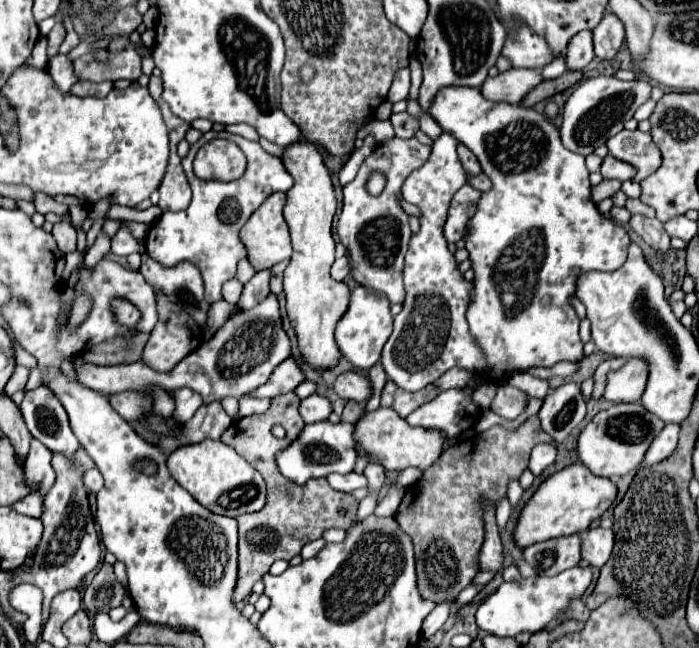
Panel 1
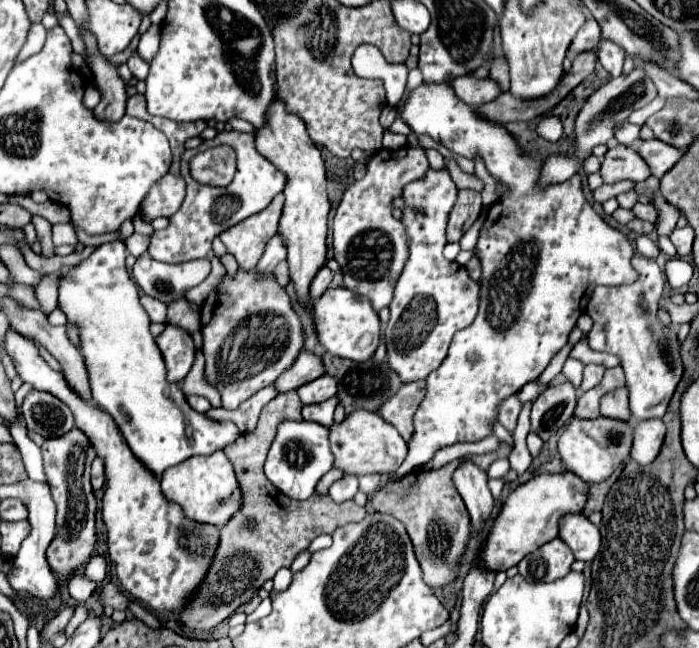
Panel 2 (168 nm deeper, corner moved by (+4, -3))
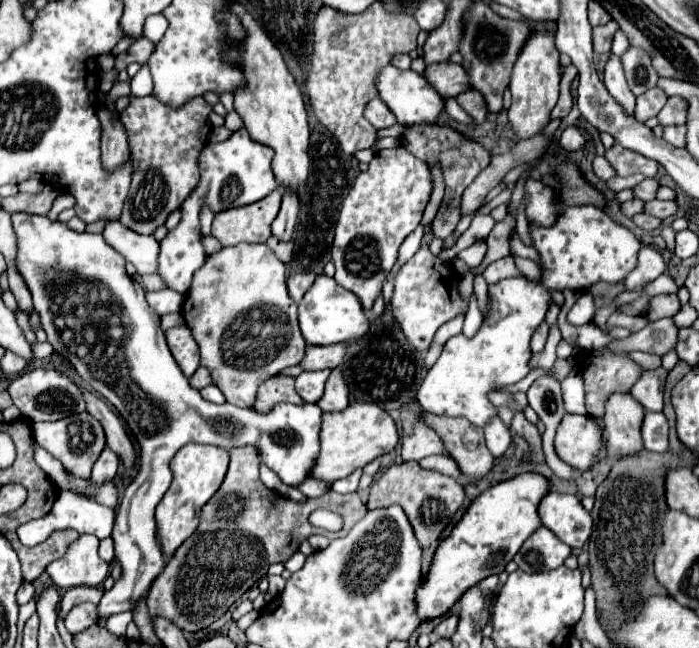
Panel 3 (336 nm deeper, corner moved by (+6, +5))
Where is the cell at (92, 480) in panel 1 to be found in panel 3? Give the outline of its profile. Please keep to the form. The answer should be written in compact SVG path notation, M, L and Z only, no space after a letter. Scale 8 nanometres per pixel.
M105 447L103 453L99 455L99 459L97 459L95 465L93 465L93 477L95 477L95 481L105 481L105 479L115 477L117 467L119 467L119 457L117 457L117 453L113 453L113 451L109 451L109 449Z

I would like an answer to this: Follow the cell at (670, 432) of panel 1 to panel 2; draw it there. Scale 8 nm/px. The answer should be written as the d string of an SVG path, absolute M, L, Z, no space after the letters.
M649 419L649 421L639 421L635 425L635 439L633 439L633 449L631 457L639 465L649 465L655 461L661 449L661 439L663 439L663 421L661 419Z

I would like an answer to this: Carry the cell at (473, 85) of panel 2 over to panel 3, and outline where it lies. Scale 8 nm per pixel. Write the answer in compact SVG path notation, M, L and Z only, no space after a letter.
M455 63L427 65L423 77L429 79L429 85L433 85L433 89L441 93L441 97L457 97L461 91L469 89L469 79L465 69Z

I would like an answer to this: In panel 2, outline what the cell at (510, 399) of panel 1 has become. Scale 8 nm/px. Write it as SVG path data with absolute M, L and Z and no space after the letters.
M509 395L507 399L503 399L503 401L499 403L497 421L499 421L507 431L513 431L513 429L515 429L515 423L517 423L517 417L519 417L519 411L521 411L521 403L519 403L517 395Z

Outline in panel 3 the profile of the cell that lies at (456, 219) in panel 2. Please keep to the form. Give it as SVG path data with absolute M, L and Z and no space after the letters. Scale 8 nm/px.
M409 125L409 127L405 127L405 133L401 135L401 145L405 149L409 149L409 153L413 153L417 159L425 161L427 167L441 165L441 173L443 173L443 181L445 181L445 197L437 211L435 223L431 227L433 227L435 237L447 239L455 231L455 227L461 219L459 203L461 203L463 191L489 165L491 155L481 143L463 137L459 131L455 131L453 127L447 127L447 125Z

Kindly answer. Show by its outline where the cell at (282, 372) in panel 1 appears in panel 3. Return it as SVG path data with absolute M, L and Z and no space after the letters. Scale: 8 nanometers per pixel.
M309 345L301 365L305 367L305 371L335 369L341 365L341 361L345 357L345 349L347 349L347 345L327 345L327 347Z

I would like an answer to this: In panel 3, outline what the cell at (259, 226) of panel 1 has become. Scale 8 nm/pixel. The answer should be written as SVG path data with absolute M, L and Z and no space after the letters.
M275 189L257 203L233 207L215 213L211 235L221 245L237 243L265 243L271 237L271 223L281 207L281 189Z

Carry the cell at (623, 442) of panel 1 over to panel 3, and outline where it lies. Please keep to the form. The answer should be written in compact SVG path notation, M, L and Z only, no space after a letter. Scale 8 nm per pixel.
M565 415L555 435L555 451L561 461L577 471L593 467L603 451L603 433L587 415Z

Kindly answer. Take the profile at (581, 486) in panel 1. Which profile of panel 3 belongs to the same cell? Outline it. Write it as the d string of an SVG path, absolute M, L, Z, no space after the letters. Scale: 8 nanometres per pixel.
M523 473L489 487L467 507L453 531L439 543L431 567L417 587L417 615L421 621L443 617L469 587L505 569L523 541L541 527L537 505L545 493L549 493L549 481L543 475Z

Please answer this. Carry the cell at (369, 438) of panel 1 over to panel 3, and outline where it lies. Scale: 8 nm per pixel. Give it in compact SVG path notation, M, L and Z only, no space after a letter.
M351 403L347 409L339 413L323 413L319 441L319 457L313 469L309 471L309 477L333 483L351 475L355 469L371 463L375 457L393 451L399 443L399 435L395 421L381 407L373 403Z

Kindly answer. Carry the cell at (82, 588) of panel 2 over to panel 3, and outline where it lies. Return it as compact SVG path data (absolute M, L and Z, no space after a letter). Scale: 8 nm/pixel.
M83 533L69 545L67 553L61 559L47 565L45 573L59 589L69 589L77 585L97 587L105 581L109 573L109 563L99 557L97 547L99 539Z

